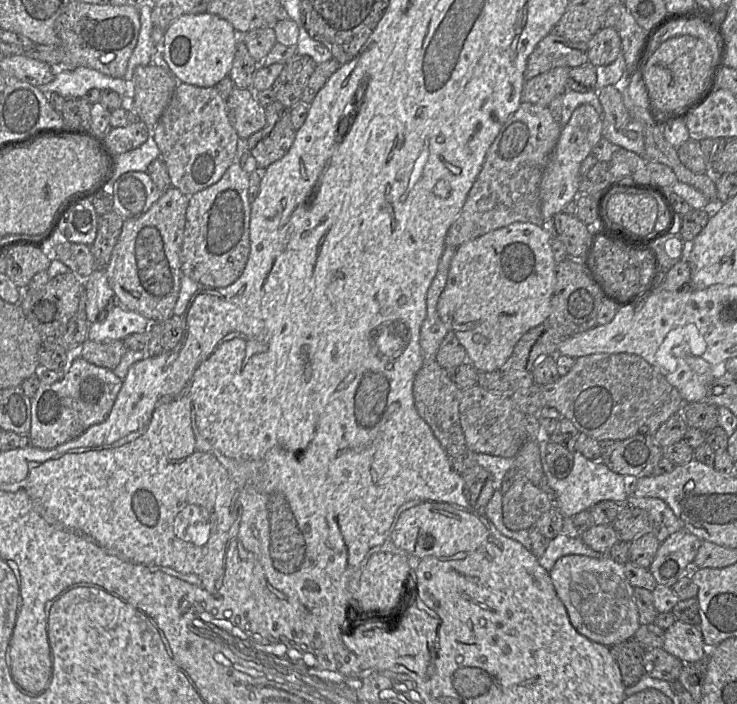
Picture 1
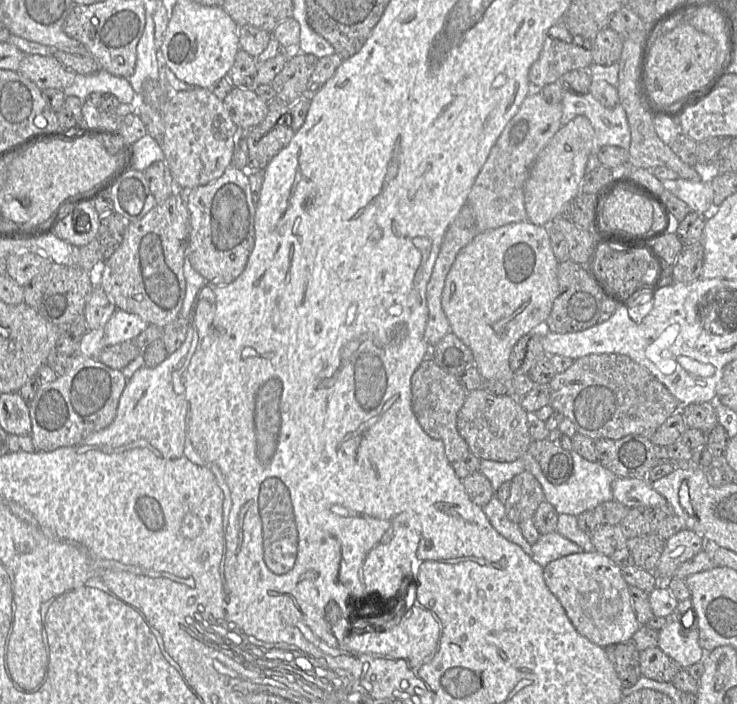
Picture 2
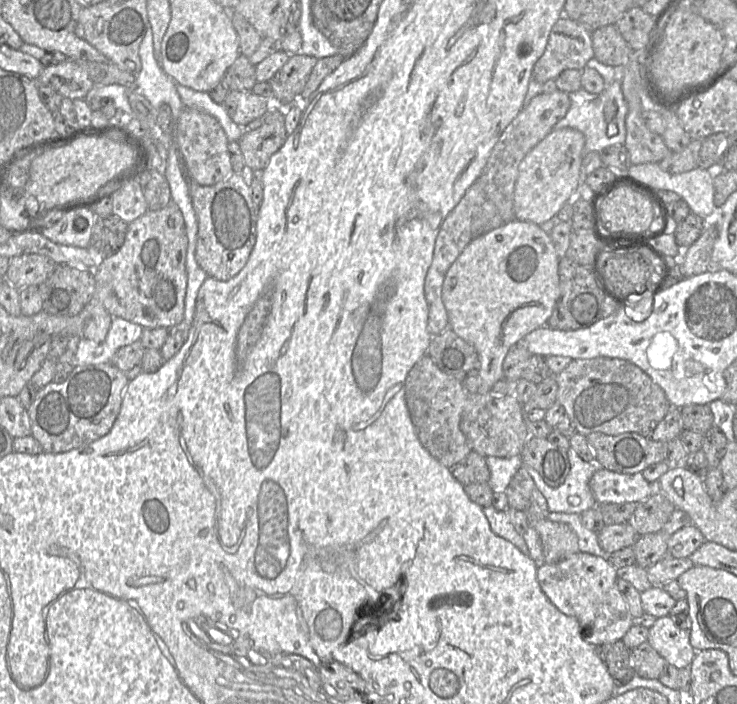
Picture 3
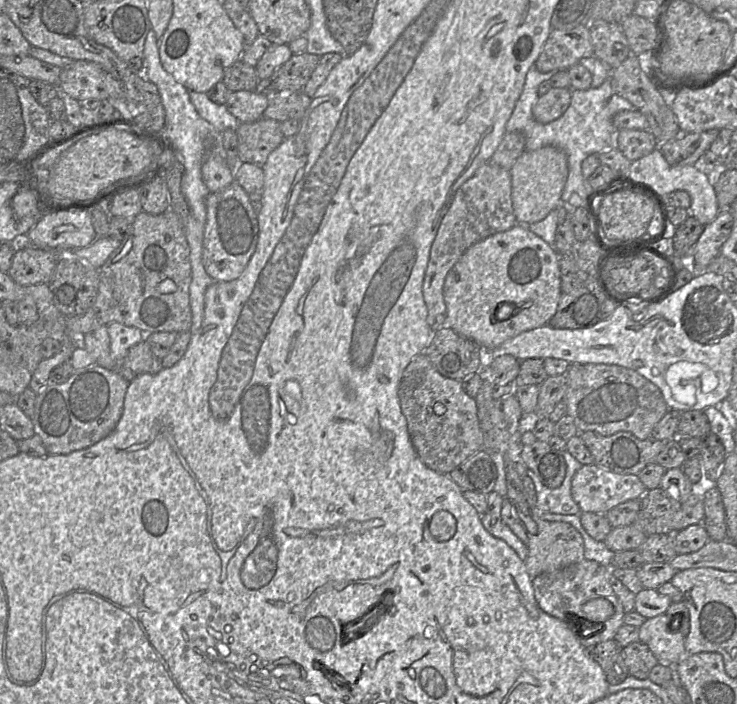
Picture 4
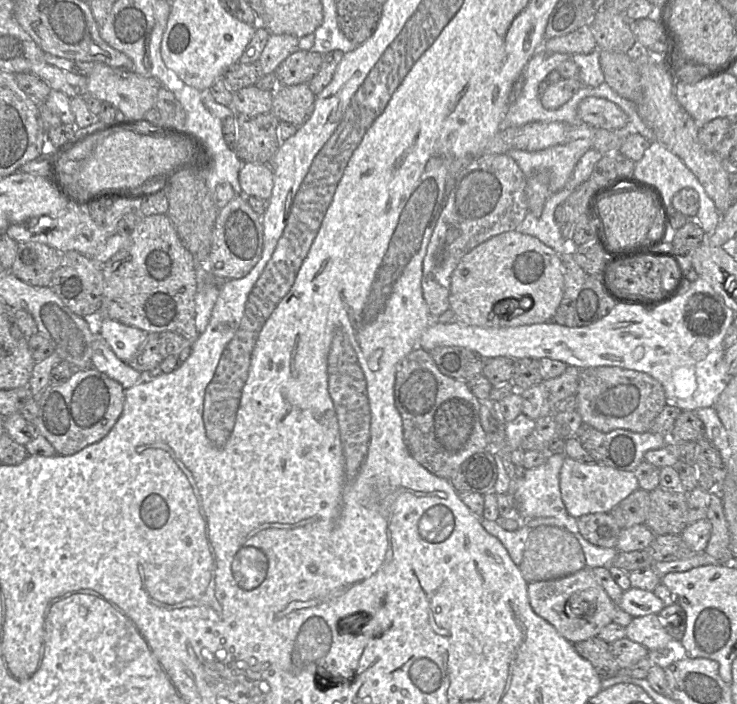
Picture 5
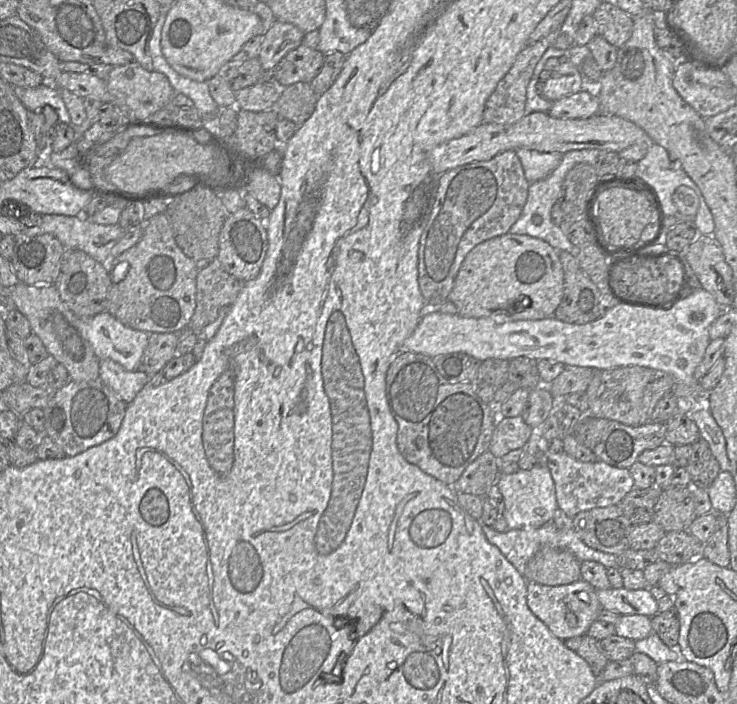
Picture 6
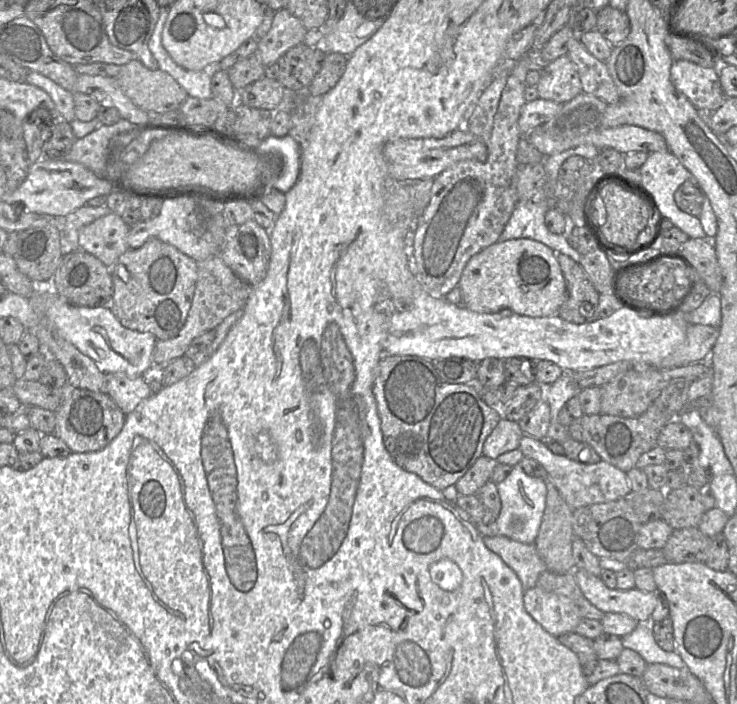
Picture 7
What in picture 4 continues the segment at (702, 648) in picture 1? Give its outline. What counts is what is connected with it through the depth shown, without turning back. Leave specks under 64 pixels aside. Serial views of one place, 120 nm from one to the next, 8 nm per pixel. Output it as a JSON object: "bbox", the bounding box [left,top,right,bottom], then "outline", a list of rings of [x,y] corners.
{"bbox":[639,613,687,666],"outline":[[[665,613],[647,619],[639,627],[639,642],[648,646],[658,663],[675,666],[687,653],[684,635],[671,632],[671,622]]]}

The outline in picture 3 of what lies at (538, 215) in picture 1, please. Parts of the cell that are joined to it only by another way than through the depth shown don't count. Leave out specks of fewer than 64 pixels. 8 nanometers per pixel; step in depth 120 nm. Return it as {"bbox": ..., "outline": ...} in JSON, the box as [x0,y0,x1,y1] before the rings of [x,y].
{"bbox":[477,90,569,222],"outline":[[[560,90],[536,95],[527,106],[523,106],[493,147],[486,166],[477,181],[482,185],[487,198],[498,209],[504,222],[514,219],[514,188],[519,164],[526,154],[553,130],[554,125],[566,115],[569,107],[568,93]]]}

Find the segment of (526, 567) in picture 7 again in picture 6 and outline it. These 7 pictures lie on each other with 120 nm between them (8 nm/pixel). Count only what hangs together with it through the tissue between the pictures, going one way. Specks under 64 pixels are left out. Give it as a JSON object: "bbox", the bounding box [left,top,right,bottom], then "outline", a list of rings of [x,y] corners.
{"bbox":[482,520,617,575],"outline":[[[551,520],[535,529],[516,529],[507,532],[497,532],[489,526],[482,525],[482,530],[487,540],[501,551],[521,575],[524,575],[527,564],[542,547],[568,550],[580,562],[594,561],[606,568],[617,567],[617,556],[587,546],[574,531],[571,521],[565,523],[565,526],[556,526],[553,520]]]}

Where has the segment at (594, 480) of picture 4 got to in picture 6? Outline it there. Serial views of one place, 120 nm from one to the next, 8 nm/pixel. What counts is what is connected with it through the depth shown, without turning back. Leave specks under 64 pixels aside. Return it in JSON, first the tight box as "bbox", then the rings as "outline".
{"bbox":[545,449,634,518],"outline":[[[545,449],[545,464],[555,484],[556,502],[561,512],[573,518],[580,512],[619,505],[622,499],[634,489],[629,469],[616,468],[605,462],[581,462],[562,453],[551,453]]]}

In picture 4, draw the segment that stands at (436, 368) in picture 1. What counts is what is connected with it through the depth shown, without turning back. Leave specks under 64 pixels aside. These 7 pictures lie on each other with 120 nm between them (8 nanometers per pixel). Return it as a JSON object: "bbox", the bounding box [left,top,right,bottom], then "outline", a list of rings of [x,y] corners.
{"bbox":[398,353,483,475],"outline":[[[425,353],[413,358],[403,371],[398,397],[411,443],[429,469],[447,475],[483,449],[475,399],[466,393],[462,381],[441,375]]]}

